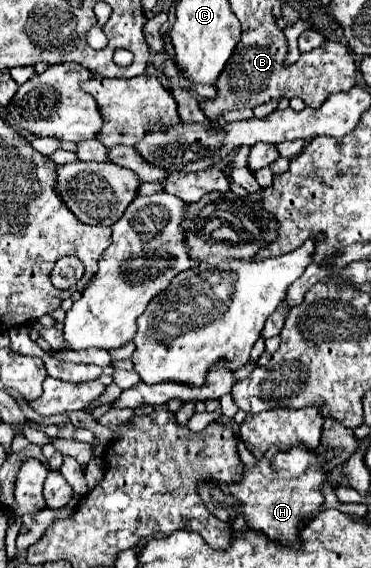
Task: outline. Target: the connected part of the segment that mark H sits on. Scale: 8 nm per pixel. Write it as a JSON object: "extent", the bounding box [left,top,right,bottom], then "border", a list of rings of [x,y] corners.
{"extent":[219,448,329,548],"border":[[[269,448],[265,452],[265,456],[261,460],[257,460],[257,464],[253,468],[247,468],[245,466],[245,474],[243,474],[243,480],[239,484],[219,484],[221,490],[225,494],[231,494],[239,500],[239,508],[237,512],[243,512],[245,514],[245,520],[247,520],[247,526],[253,528],[253,530],[259,530],[263,532],[267,538],[273,538],[273,540],[279,540],[281,544],[285,546],[291,546],[291,548],[297,548],[297,544],[301,542],[299,534],[301,534],[301,528],[305,524],[311,522],[313,518],[313,512],[319,510],[325,502],[325,496],[323,496],[323,484],[329,482],[329,472],[325,472],[323,468],[325,464],[323,462],[317,462],[317,456],[313,452],[307,452],[305,448],[291,448],[289,452],[281,452],[279,448]]]}

